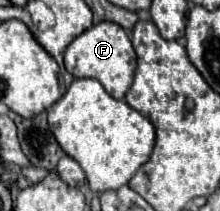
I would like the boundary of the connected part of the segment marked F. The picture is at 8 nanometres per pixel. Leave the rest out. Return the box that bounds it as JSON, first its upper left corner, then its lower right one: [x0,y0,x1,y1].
[64,23,136,99]

